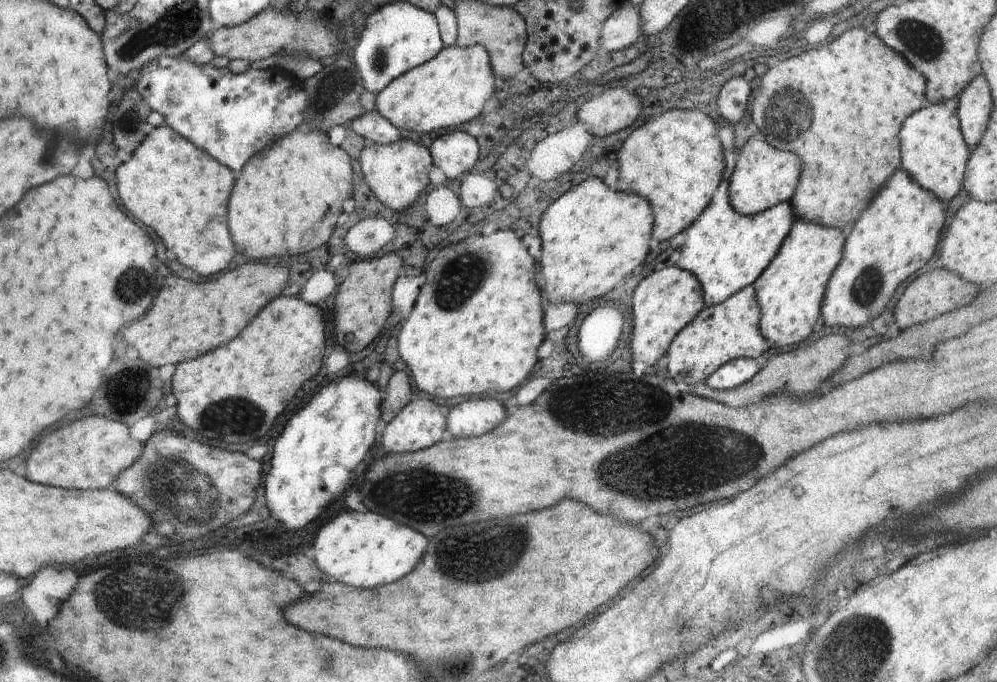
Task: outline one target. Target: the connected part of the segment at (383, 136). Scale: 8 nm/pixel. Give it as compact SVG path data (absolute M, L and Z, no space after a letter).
M364 111L350 121L352 130L378 144L392 144L402 139L402 132L378 111Z

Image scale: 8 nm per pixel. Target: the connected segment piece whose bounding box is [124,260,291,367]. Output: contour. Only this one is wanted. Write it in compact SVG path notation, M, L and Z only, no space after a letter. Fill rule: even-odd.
M252 260L242 264L242 266L236 266L234 270L224 272L220 278L208 280L208 282L192 282L192 280L184 280L184 278L174 278L174 276L166 278L166 282L158 294L158 304L154 304L154 308L142 320L136 320L132 326L128 326L124 330L124 340L138 350L140 360L153 367L165 364L177 365L184 361L191 361L202 356L205 352L214 350L220 344L230 342L234 336L238 336L238 332L266 304L273 298L282 295L287 282L291 282L291 277L286 267Z

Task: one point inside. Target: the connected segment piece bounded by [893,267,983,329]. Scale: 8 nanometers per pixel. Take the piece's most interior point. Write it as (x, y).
(935, 293)

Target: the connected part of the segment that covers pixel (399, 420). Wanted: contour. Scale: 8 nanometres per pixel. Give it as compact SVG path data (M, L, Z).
M414 397L389 423L386 423L382 446L386 448L386 452L412 452L448 439L447 432L447 409L428 398Z

